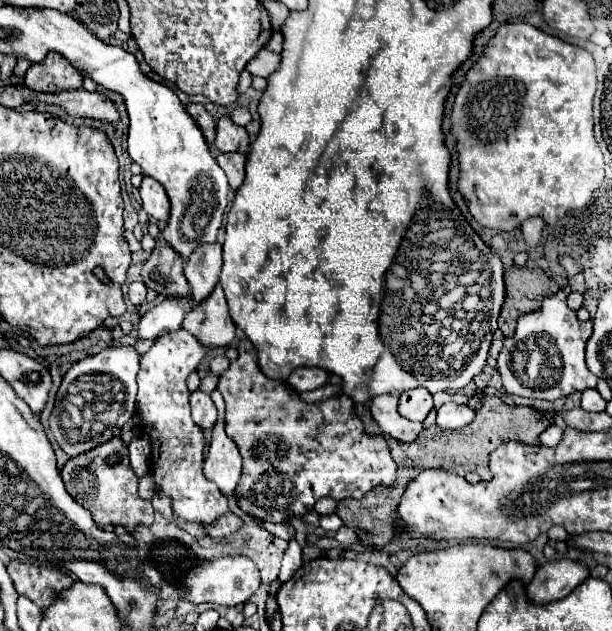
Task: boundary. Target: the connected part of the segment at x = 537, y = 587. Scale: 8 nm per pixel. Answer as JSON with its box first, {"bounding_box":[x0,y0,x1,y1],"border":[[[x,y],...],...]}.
{"bounding_box":[527,559,589,603],"border":[[[561,559],[545,563],[537,569],[531,585],[527,585],[529,599],[535,603],[549,603],[569,595],[579,583],[589,577],[589,567],[579,561]]]}

